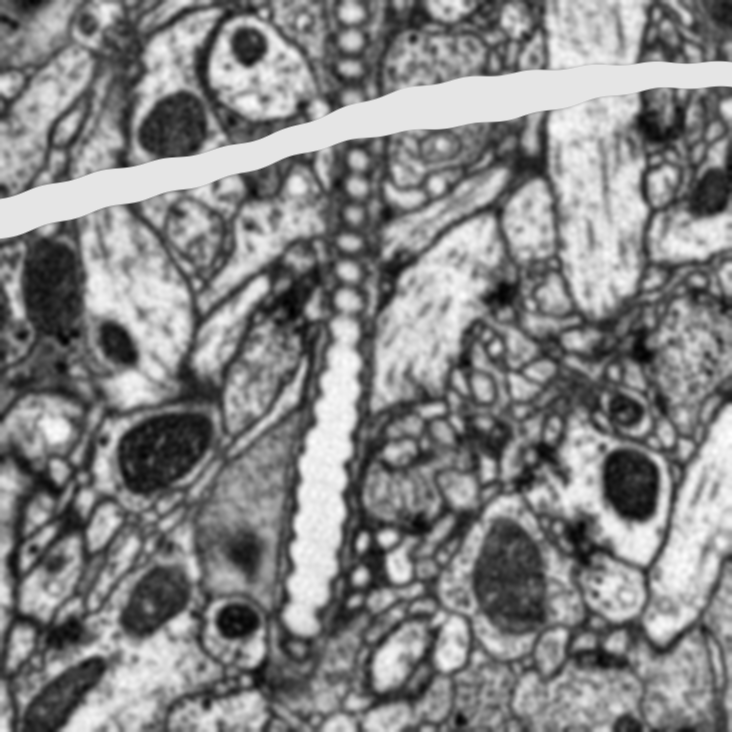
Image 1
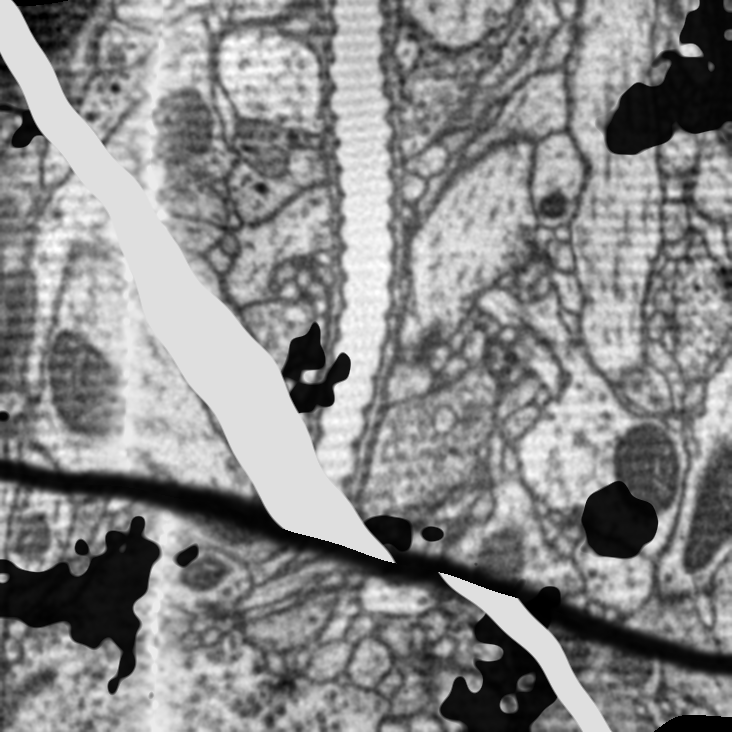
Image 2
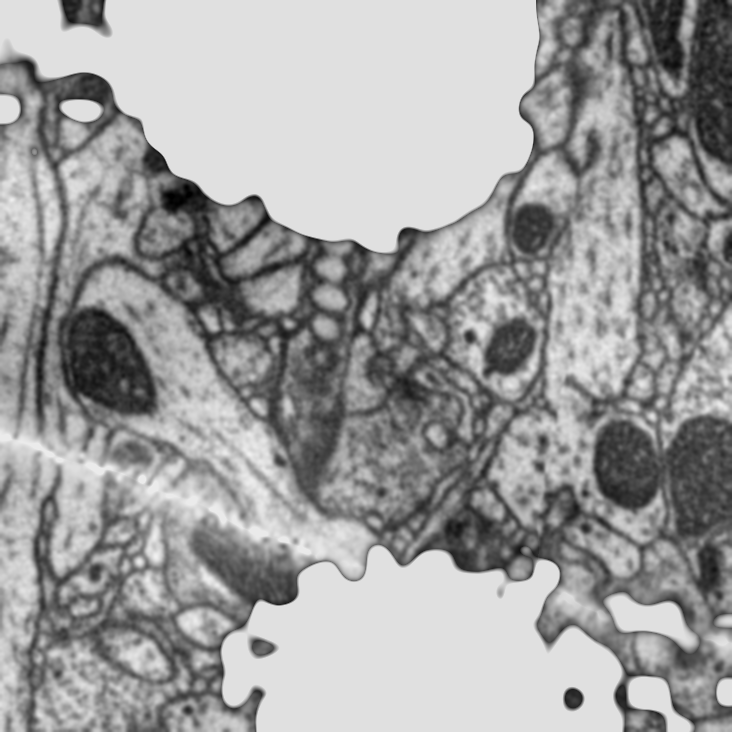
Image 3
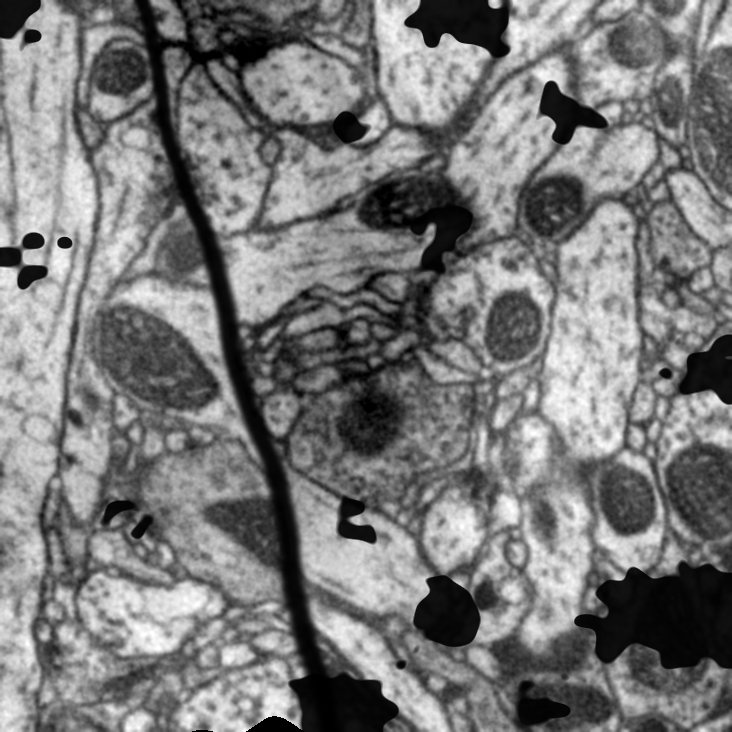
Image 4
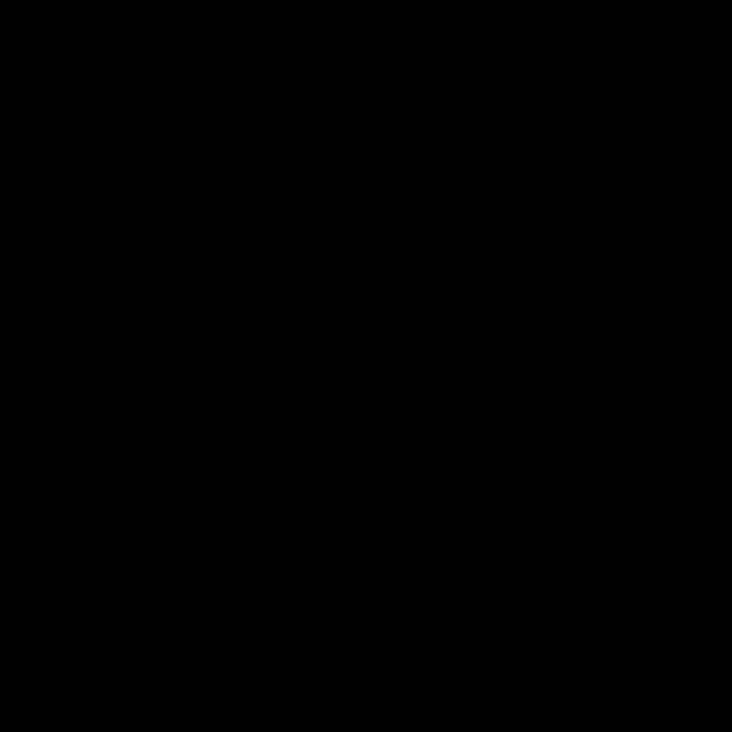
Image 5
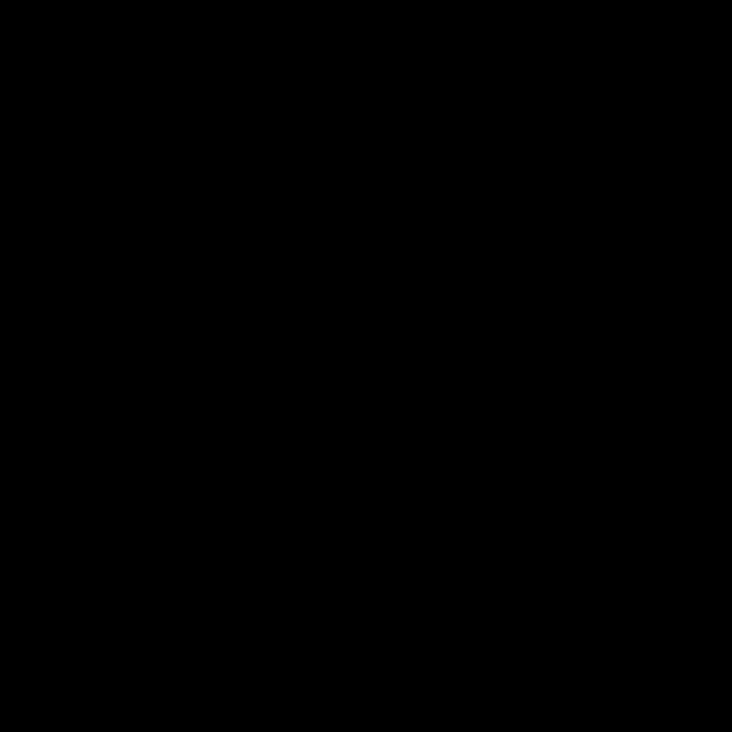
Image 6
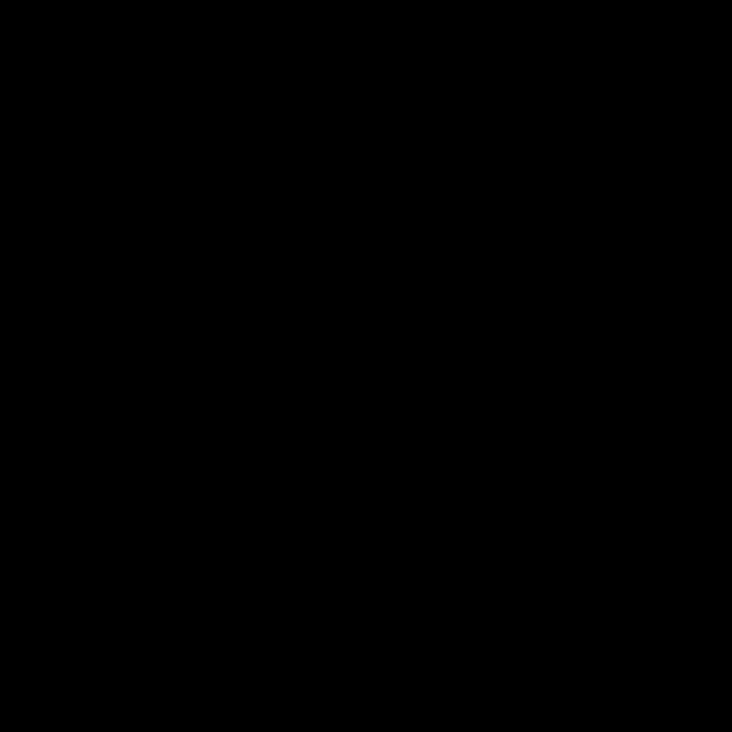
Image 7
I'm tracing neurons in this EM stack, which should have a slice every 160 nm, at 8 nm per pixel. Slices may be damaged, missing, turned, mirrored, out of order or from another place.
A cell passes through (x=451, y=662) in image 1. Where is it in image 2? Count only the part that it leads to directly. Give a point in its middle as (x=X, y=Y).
(x=379, y=595)

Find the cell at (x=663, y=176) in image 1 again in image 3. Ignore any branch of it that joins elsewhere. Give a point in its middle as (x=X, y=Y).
(x=672, y=159)

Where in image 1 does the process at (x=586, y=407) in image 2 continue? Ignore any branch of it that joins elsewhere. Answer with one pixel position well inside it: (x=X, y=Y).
(x=618, y=494)

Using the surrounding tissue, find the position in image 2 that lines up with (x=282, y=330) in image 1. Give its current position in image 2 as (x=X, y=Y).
(x=303, y=300)

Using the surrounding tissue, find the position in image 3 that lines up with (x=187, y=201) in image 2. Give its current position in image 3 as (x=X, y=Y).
(x=164, y=228)

